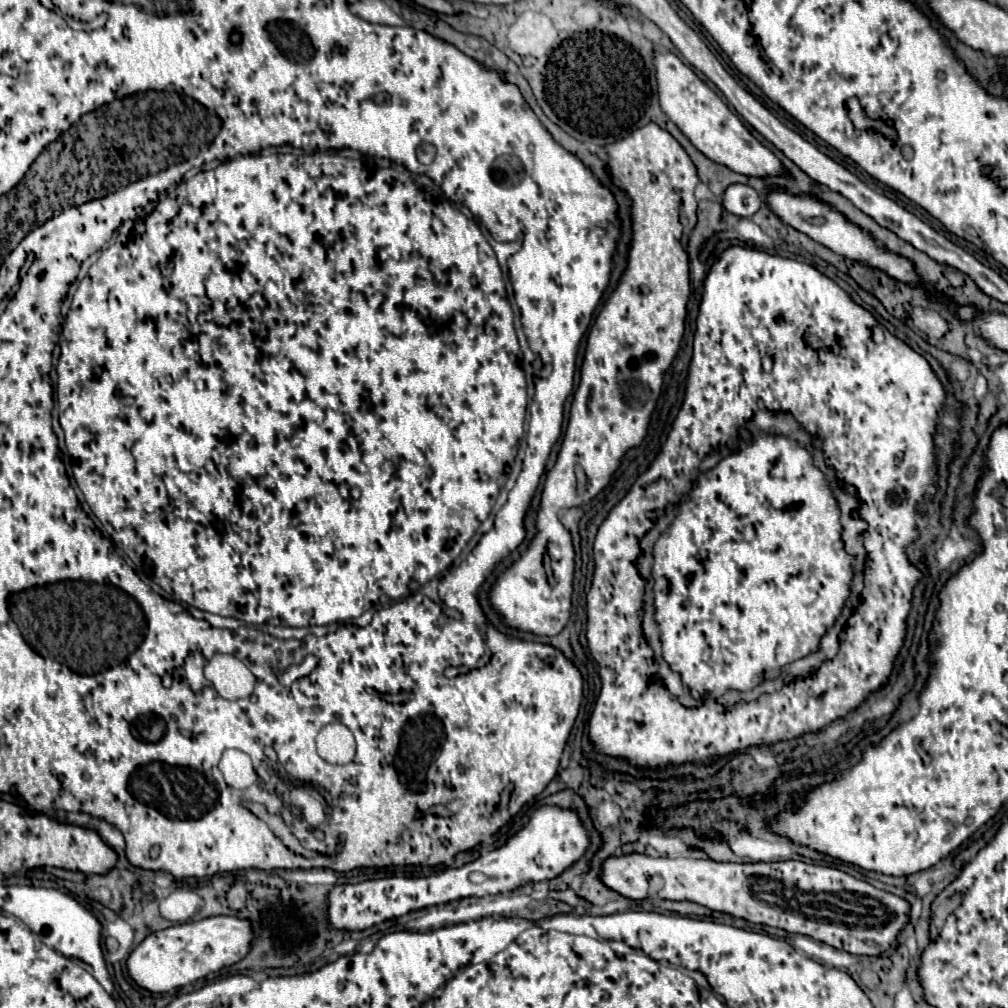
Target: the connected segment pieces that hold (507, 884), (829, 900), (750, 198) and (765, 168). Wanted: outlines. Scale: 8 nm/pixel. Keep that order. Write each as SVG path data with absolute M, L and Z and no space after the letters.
M544 804L534 810L530 820L514 836L510 836L504 846L480 854L480 858L460 868L442 868L420 878L390 876L360 884L334 886L328 892L328 928L358 932L428 906L444 906L470 896L482 898L498 892L508 894L528 882L548 882L574 866L588 852L588 848L590 834L578 816L578 810Z
M640 854L614 856L602 866L602 882L632 900L650 896L690 900L710 910L728 912L752 924L776 926L810 936L828 946L858 956L880 956L908 922L911 906L897 895L874 888L846 872L828 866L786 862L734 864L708 858L652 858Z
M736 183L726 189L722 204L728 212L750 218L762 206L762 198L754 188Z
M656 52L654 64L662 110L704 156L744 176L770 178L784 172L784 164L780 164L780 160L748 132L742 120L720 100L720 96L708 88L686 64L682 64L680 58L670 52Z

